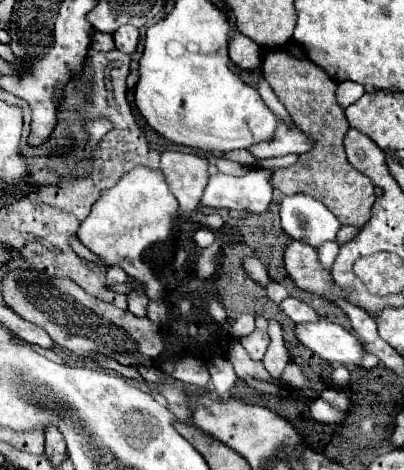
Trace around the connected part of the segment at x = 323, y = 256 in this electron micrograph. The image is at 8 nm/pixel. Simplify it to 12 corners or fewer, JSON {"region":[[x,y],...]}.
{"region":[[337,240],[323,242],[317,248],[323,270],[329,272],[337,254]]}

